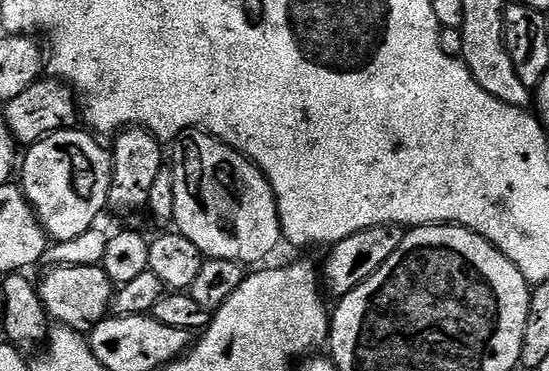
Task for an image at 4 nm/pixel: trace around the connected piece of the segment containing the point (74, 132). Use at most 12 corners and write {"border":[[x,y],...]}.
{"border":[[62,128],[25,150],[20,188],[47,234],[77,242],[107,208],[114,158]]}

